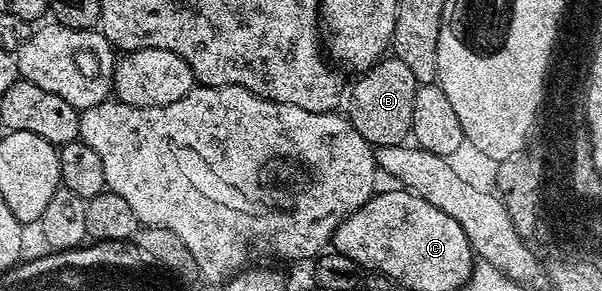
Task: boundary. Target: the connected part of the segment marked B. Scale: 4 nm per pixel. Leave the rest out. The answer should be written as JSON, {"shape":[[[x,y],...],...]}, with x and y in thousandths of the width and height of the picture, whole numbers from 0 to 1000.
{"shape":[[[636,199],[591,271],[586,320],[580,330],[580,385],[576,381],[576,405],[590,447],[596,447],[608,488],[626,509],[668,491],[686,450],[689,323],[696,299],[689,254],[683,254],[668,206]]]}

